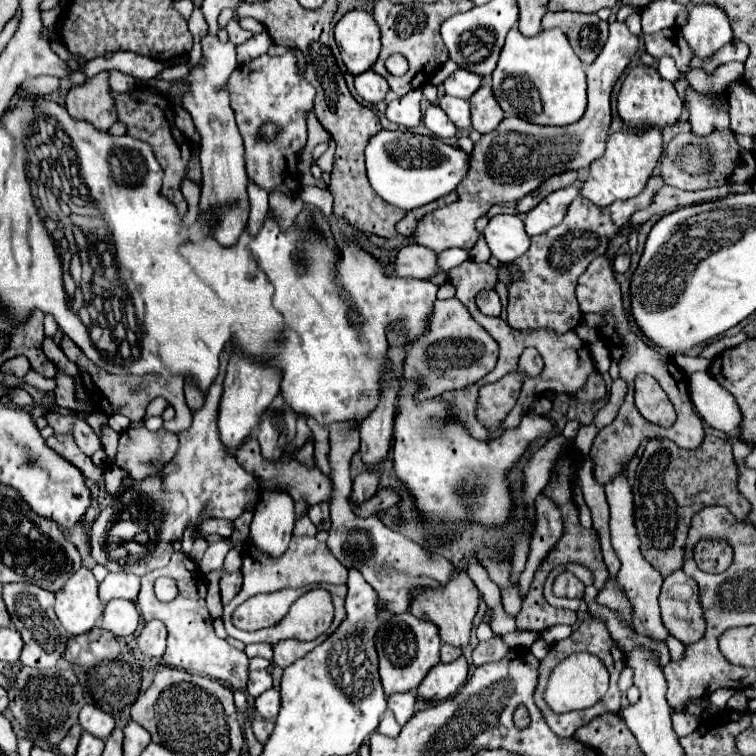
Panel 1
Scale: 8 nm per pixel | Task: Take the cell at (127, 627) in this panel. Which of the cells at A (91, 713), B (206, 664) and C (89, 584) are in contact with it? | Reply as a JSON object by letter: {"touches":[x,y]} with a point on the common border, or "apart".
{"A":"apart","B":{"touches":[137,608]},"C":{"touches":[102,614]}}

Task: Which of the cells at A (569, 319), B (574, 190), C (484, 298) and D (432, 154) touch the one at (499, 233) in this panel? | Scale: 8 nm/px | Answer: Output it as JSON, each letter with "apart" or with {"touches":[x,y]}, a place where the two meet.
{"A":{"touches":[525,251]},"B":{"touches":[524,227]},"C":"apart","D":"apart"}

